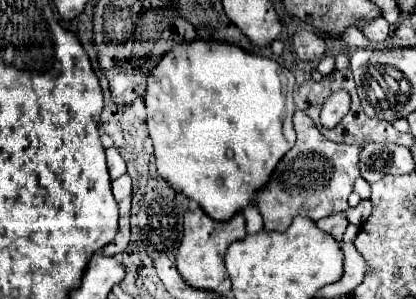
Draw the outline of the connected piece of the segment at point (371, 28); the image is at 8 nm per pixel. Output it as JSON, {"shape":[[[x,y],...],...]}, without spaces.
{"shape":[[[383,17],[373,19],[373,21],[369,21],[369,23],[363,23],[361,31],[363,31],[373,43],[383,43],[383,41],[391,35],[391,27],[389,27],[389,23],[387,23]]]}

